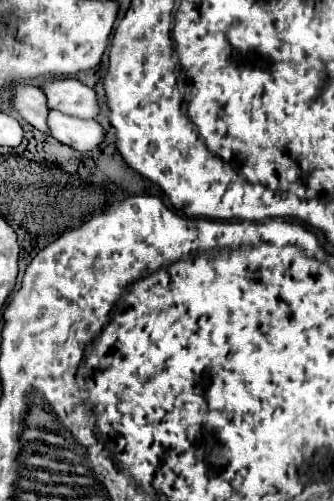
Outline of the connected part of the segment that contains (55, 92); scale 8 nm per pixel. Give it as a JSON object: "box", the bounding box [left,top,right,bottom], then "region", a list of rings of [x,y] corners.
{"box":[40,78,98,118],"region":[[[56,78],[40,86],[48,100],[48,108],[60,110],[64,114],[72,114],[78,118],[94,118],[98,112],[96,92],[84,86],[76,78]]]}

